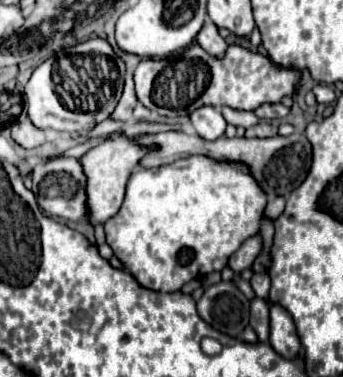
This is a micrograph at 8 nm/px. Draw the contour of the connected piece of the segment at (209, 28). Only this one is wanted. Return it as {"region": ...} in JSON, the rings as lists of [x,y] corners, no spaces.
{"region":[[[207,19],[205,21],[205,25],[203,25],[203,29],[199,31],[199,35],[197,35],[197,41],[199,41],[199,45],[207,51],[207,53],[211,53],[211,55],[215,55],[215,57],[223,57],[225,55],[225,51],[227,51],[227,43],[225,43],[225,39],[217,33],[217,27],[215,27],[215,23],[211,21],[211,19]]]}

